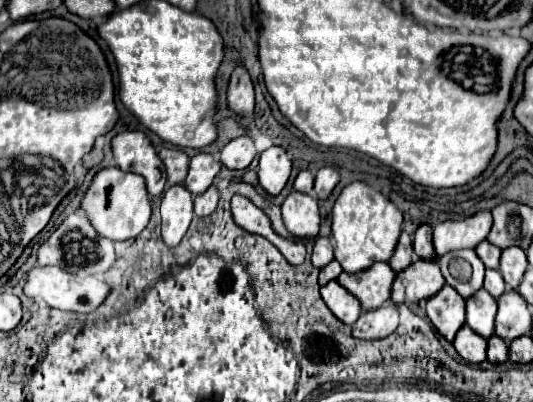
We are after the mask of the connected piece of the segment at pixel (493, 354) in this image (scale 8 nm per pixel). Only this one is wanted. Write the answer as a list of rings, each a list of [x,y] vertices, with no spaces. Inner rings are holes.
[[[490,337],[488,339],[488,361],[498,365],[498,363],[506,363],[508,361],[508,347],[500,337]]]

